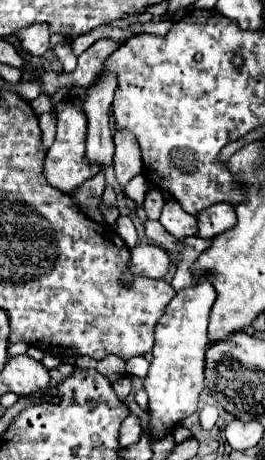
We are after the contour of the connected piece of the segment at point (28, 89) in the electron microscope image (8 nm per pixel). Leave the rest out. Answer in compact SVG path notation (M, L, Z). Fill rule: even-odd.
M32 80L32 82L22 84L20 86L20 94L22 94L22 98L28 98L32 102L34 98L38 98L42 94L42 82L40 80Z

